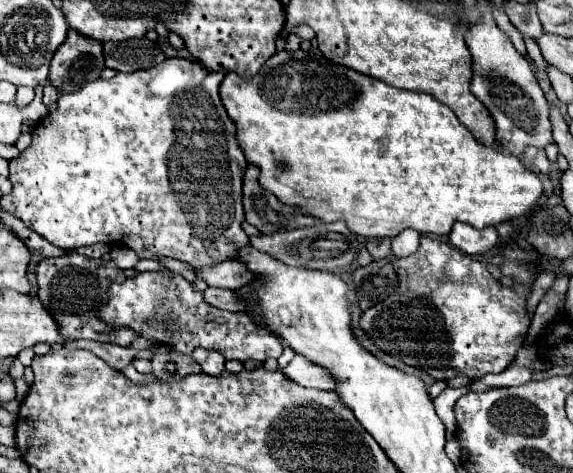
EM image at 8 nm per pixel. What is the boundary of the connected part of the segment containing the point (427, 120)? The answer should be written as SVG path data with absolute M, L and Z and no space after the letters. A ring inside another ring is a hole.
M312 47L308 53L298 49L294 53L280 51L280 53L272 55L266 61L264 69L260 69L260 73L250 83L246 83L236 73L226 73L224 81L220 83L220 97L222 97L222 103L228 111L228 115L232 117L232 121L236 121L238 141L242 143L240 147L244 149L248 163L254 163L254 165L260 167L260 179L258 181L260 181L262 187L266 187L270 193L276 193L284 203L300 205L308 215L320 217L328 223L344 221L348 225L348 229L352 229L352 233L362 235L362 237L378 237L378 239L396 237L404 229L416 229L418 233L448 235L456 221L468 223L476 229L496 227L498 223L526 215L544 191L540 175L550 177L550 171L552 171L552 165L550 165L544 149L526 147L524 155L516 157L516 155L500 151L494 145L484 145L458 121L458 117L454 115L454 111L450 107L446 107L444 103L436 103L436 99L432 95L396 89L392 85L382 83L380 79L372 79L372 77L362 75L358 71L352 71L348 67L340 67L340 65L328 61L316 47Z

